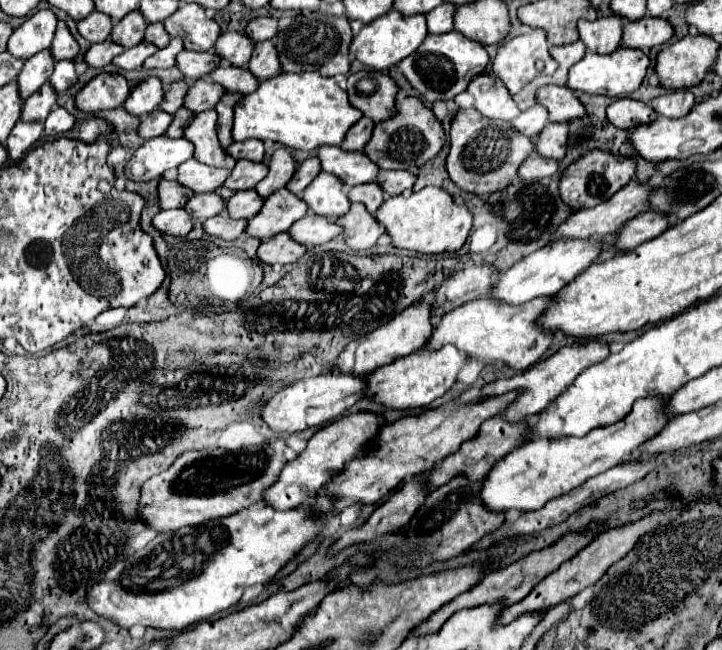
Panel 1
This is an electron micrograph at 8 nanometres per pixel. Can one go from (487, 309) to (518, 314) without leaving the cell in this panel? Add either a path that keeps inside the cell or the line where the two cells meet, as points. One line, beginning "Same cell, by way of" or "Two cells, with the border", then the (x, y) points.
Same cell, by way of (510, 325)

